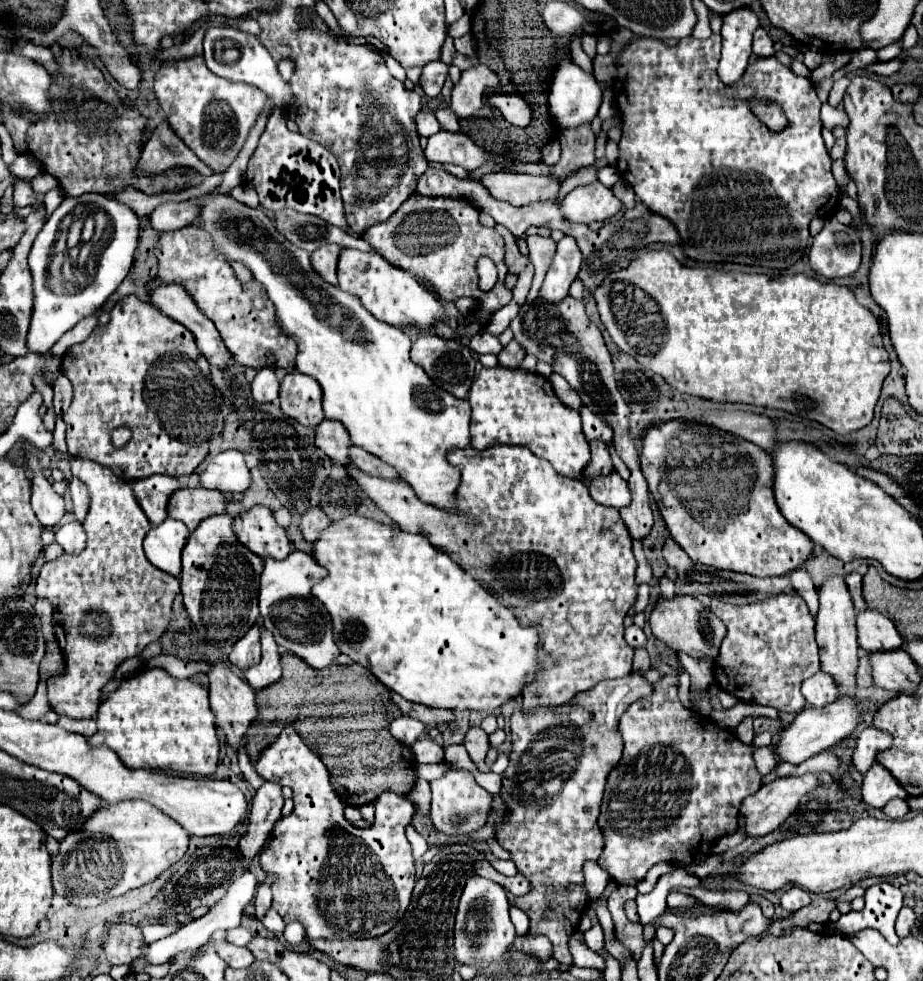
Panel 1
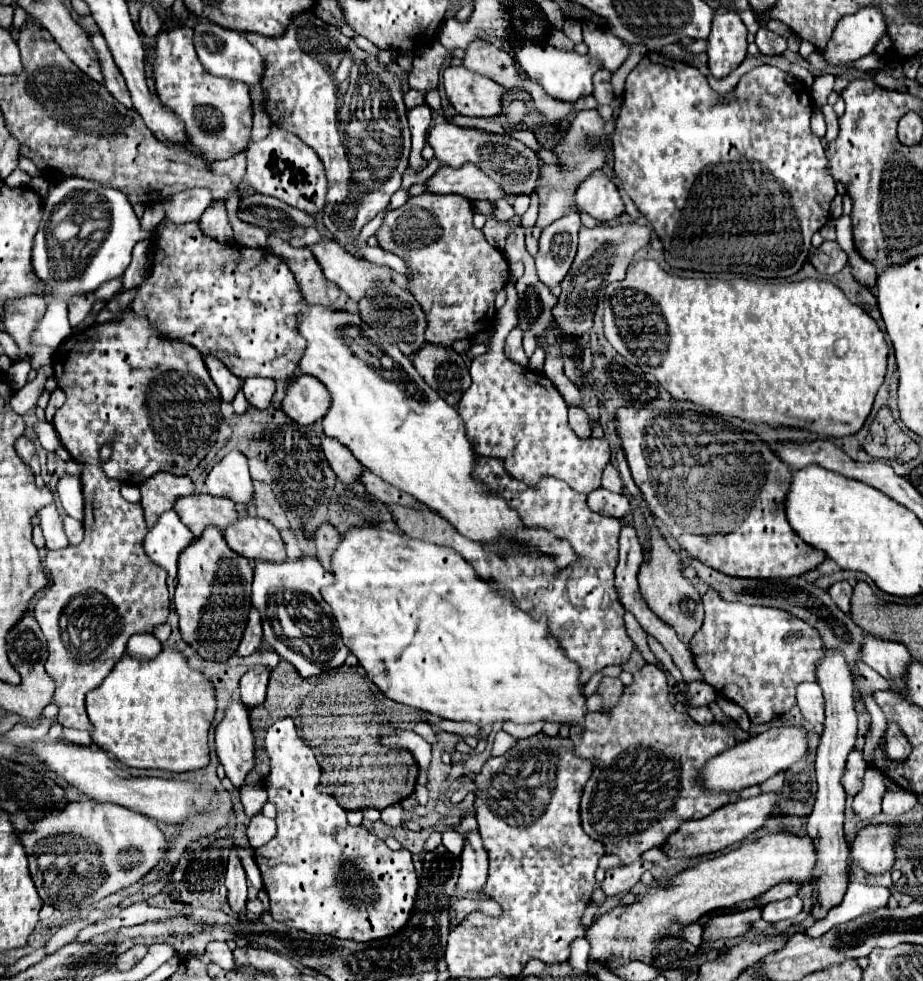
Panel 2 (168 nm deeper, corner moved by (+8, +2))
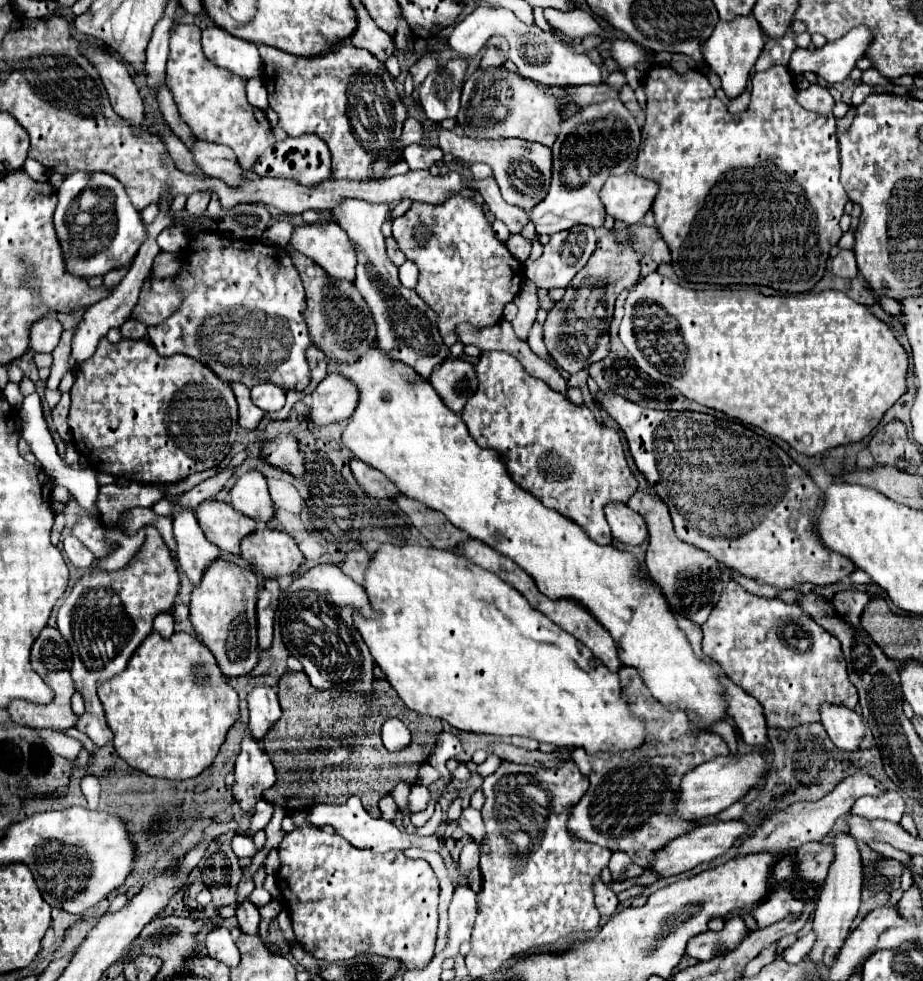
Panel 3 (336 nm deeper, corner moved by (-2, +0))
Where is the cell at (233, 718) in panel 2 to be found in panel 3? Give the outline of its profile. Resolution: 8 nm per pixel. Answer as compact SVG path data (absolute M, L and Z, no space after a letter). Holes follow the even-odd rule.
M245 737L241 743L241 753L235 761L235 783L233 797L239 807L249 813L261 799L263 791L275 785L275 769L269 755L253 737Z

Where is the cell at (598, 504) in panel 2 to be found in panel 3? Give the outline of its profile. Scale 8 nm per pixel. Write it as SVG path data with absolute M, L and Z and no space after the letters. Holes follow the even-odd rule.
M613 503L613 505L607 505L605 511L607 511L607 521L611 525L615 541L625 545L641 545L647 539L649 535L647 523L643 521L641 515L631 511L627 505Z

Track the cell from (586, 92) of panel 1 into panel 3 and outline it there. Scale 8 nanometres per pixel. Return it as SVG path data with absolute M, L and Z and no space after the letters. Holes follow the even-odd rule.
M477 7L471 15L467 15L453 27L449 45L457 51L459 57L475 57L477 51L481 51L488 39L495 35L503 35L509 41L511 45L507 53L509 59L517 65L519 73L531 81L545 81L545 85L561 85L561 87L601 83L601 69L587 55L579 55L573 49L565 47L559 39L555 39L555 35L539 29L537 25L525 25L509 9Z

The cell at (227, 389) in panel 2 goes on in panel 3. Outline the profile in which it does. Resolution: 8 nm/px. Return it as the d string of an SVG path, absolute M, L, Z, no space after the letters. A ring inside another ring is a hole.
M231 383L231 389L237 397L237 403L239 403L239 425L243 429L257 429L259 421L263 419L265 411L261 411L259 407L253 405L251 397L249 397L249 389L245 385L239 385L239 383Z

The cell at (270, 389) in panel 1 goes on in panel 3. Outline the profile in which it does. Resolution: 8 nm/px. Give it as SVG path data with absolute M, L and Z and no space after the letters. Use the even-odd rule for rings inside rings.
M261 383L251 389L253 403L263 411L279 411L285 405L285 391L271 383Z

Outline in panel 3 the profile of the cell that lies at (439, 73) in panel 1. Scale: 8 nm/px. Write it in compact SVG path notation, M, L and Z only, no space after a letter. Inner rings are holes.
M409 117L403 125L403 133L401 133L401 141L399 141L399 151L403 151L407 145L411 143L421 143L425 139L425 133L423 133L423 127L417 119Z

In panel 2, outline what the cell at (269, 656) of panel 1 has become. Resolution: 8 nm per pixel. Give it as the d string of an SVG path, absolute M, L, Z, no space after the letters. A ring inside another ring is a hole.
M259 665L259 667L251 667L243 677L241 677L241 701L247 707L257 707L257 703L265 701L265 689L267 689L267 681L269 681L269 673L267 667Z

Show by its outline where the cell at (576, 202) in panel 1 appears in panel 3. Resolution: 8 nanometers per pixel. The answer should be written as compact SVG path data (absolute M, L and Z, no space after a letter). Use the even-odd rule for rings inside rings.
M627 171L619 177L607 179L601 189L601 201L613 219L625 221L627 225L637 225L651 209L657 191L659 185L655 185L655 181Z

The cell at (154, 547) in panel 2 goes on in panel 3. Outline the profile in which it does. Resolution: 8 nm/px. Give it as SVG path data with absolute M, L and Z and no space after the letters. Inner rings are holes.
M177 509L173 515L175 515L173 531L177 541L179 565L191 579L191 583L199 585L207 565L211 565L211 561L217 561L221 557L221 551L217 545L205 539L205 533L199 527L193 511Z

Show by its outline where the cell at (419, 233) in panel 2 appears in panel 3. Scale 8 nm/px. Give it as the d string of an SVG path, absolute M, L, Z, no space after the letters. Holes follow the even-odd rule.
M465 195L451 197L451 201L443 201L443 205L413 203L405 215L393 219L393 237L405 257L413 261L419 269L419 283L415 285L415 291L437 313L439 333L447 347L457 343L455 327L459 323L467 321L475 327L497 325L501 321L503 307L513 301L525 279L523 263L517 261L509 253L509 249L493 235L491 223L487 223L483 209Z

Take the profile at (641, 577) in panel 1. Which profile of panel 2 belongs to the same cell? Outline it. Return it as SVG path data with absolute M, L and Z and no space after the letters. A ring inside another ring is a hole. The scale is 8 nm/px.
M625 611L624 623L628 636L633 641L635 647L639 649L645 661L647 661L648 664L657 665L658 667L663 669L667 679L672 679L670 673L664 669L664 667L649 649L647 643L647 633L643 630L635 617L629 611Z

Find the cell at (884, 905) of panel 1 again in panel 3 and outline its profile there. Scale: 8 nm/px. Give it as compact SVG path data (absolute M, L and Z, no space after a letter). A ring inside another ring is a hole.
M809 933L805 937L799 937L791 947L787 947L783 951L783 959L787 963L799 963L799 961L803 961L803 957L811 951L813 943L815 943L815 935L813 933Z

